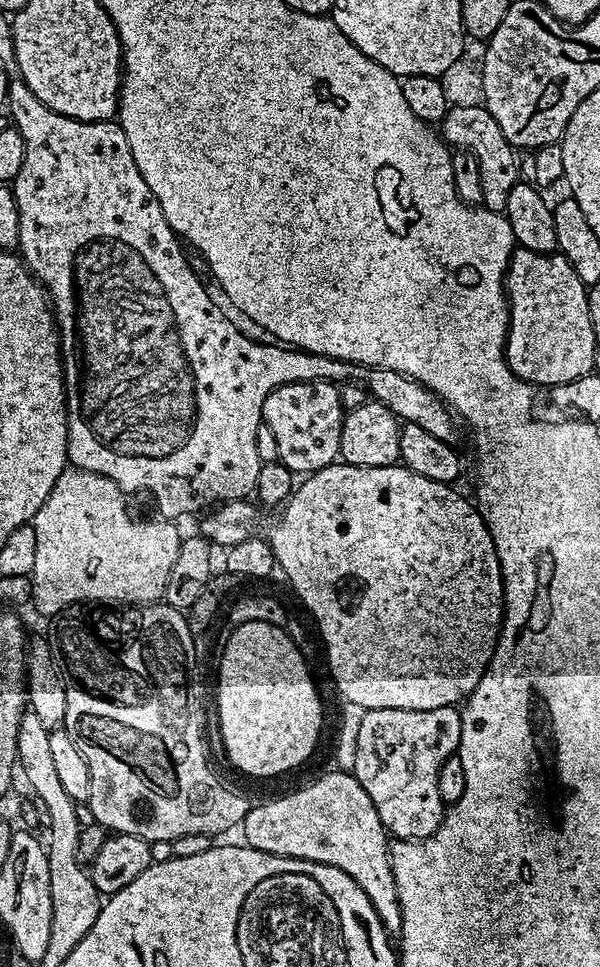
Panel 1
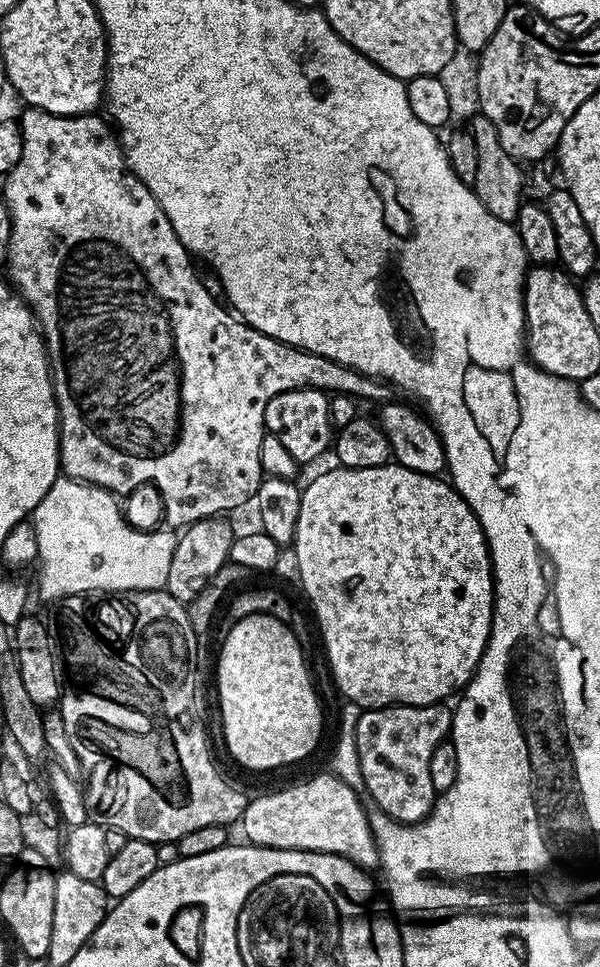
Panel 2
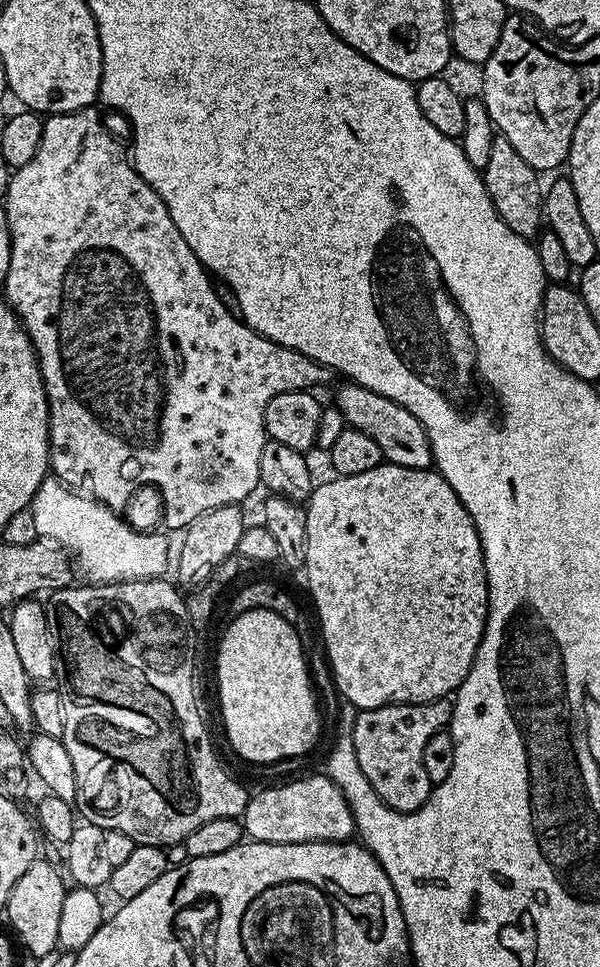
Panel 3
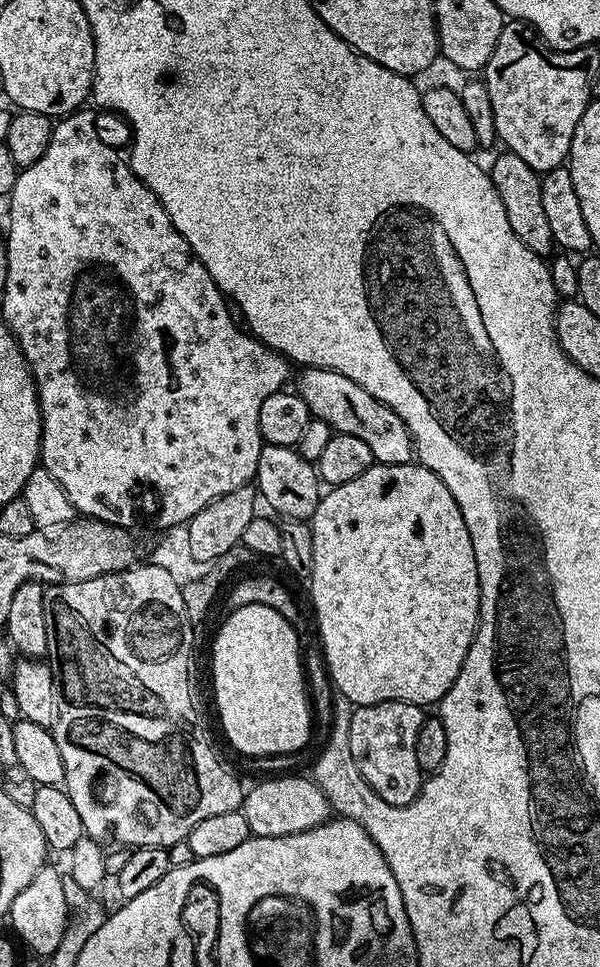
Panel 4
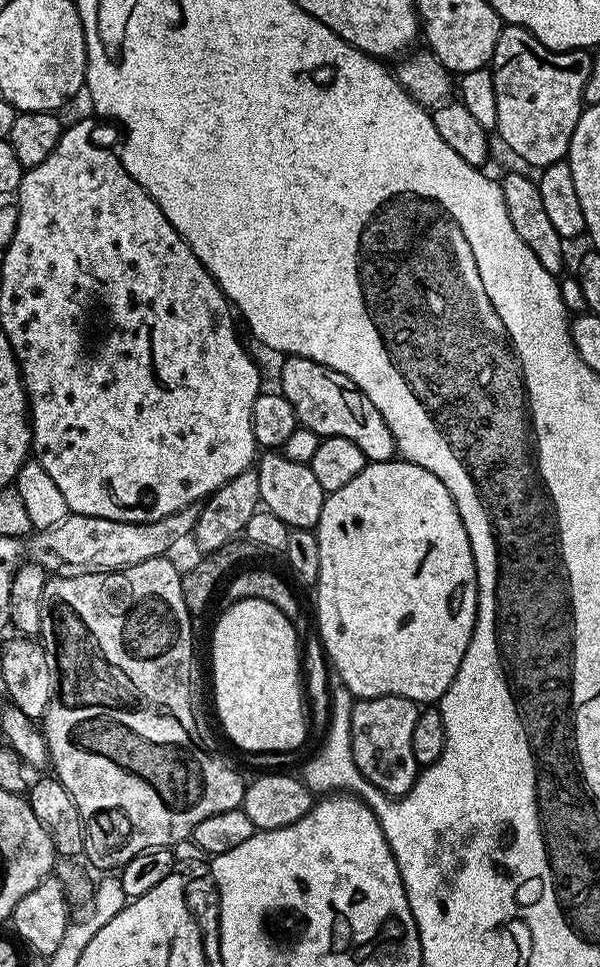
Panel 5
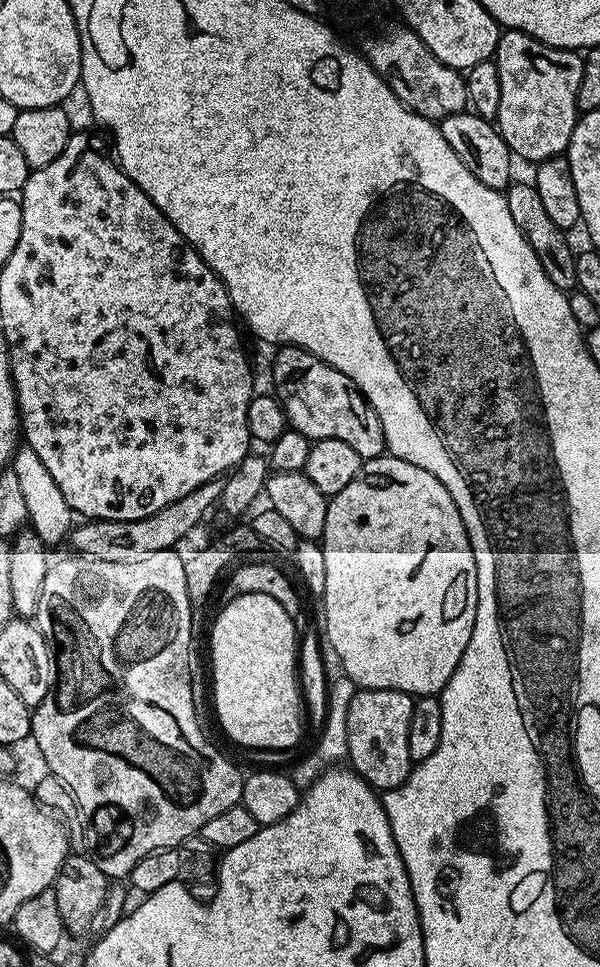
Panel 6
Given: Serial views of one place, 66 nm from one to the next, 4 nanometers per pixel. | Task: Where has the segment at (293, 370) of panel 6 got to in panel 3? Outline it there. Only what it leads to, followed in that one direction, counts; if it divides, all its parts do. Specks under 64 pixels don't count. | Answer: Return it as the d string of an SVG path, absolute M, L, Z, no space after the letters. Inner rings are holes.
M348 382L345 385L345 388L337 394L334 404L344 416L347 427L362 430L362 434L374 438L374 442L378 442L382 450L384 460L389 464L407 468L431 469L433 467L432 447L428 444L426 430L422 422L418 422L418 418L410 414L410 410L398 406L382 394L371 392L361 384Z

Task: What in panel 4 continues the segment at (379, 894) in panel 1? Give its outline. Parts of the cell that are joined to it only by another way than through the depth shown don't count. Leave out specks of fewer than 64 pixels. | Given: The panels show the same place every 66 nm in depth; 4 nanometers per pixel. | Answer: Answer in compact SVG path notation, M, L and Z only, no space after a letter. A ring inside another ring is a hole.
M276 776L247 789L242 811L254 836L285 836L310 830L330 819L330 805L326 794L316 781L304 776Z

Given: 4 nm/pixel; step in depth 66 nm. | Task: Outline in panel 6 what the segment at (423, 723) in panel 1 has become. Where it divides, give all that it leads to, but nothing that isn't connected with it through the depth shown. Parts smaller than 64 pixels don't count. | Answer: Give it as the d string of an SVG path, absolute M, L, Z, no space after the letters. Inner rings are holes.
M361 688L350 698L350 706L346 710L346 746L348 747L347 763L353 772L372 785L381 793L391 788L402 786L412 773L414 762L410 758L410 714L412 713L413 697L398 690L374 690Z

